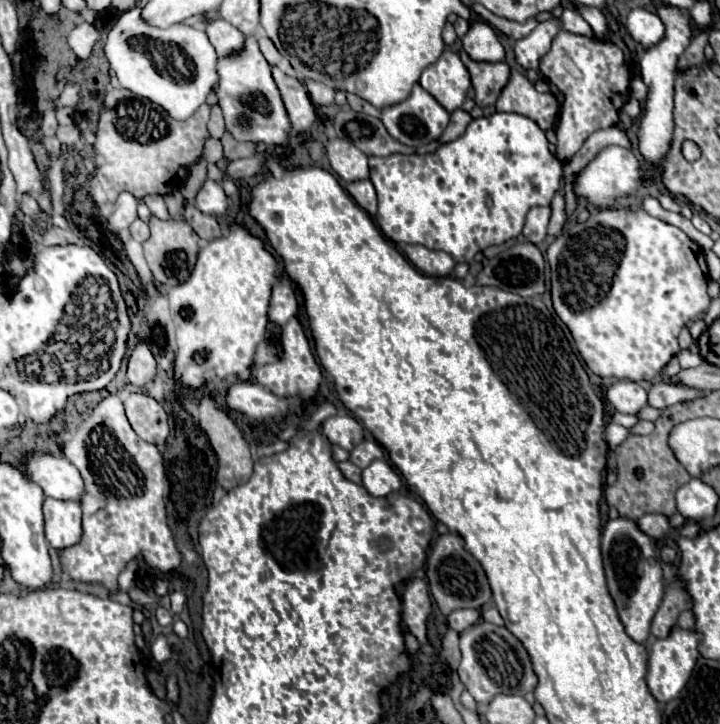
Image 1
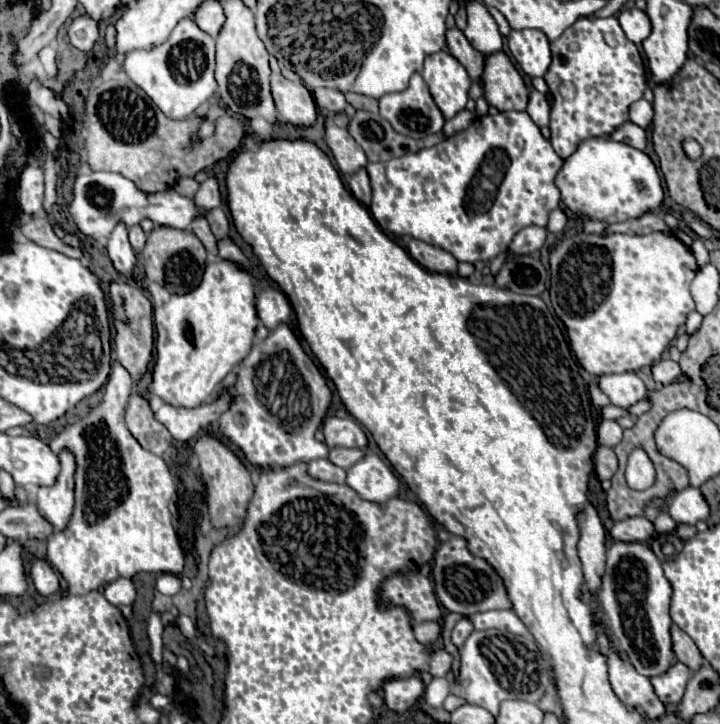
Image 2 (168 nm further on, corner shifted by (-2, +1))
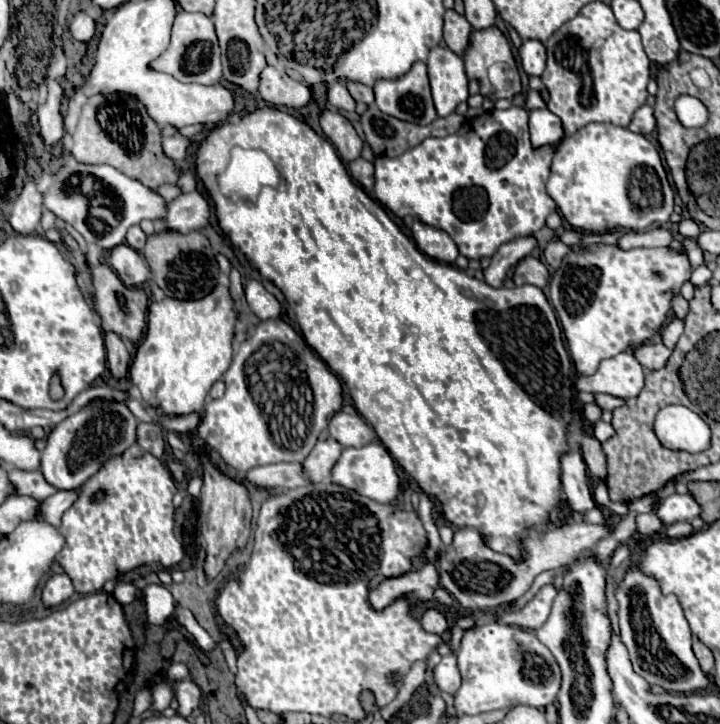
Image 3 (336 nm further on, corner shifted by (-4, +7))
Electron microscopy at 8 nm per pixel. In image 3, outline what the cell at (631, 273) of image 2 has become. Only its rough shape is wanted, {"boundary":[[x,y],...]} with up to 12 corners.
{"boundary":[[670,246],[570,250],[550,280],[576,370],[658,336]]}

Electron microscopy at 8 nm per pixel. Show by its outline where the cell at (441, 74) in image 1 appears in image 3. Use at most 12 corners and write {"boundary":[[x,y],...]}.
{"boundary":[[434,46],[426,66],[438,116],[468,98],[462,58]]}

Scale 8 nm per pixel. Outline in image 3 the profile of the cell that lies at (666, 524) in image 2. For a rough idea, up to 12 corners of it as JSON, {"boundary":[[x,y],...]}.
{"boundary":[[654,512],[640,514],[636,526],[640,534],[652,536],[664,524]]}

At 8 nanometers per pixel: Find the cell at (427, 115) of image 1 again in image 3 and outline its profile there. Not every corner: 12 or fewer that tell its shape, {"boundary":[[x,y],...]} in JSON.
{"boundary":[[424,62],[378,80],[376,106],[422,126],[438,118]]}

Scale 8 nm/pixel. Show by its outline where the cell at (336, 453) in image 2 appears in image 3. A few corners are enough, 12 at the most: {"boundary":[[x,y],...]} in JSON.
{"boundary":[[318,442],[304,460],[312,482],[326,482],[342,454],[342,444]]}

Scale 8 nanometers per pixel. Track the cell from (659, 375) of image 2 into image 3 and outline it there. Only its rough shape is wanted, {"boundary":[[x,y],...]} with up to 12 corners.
{"boundary":[[654,340],[636,348],[634,356],[646,370],[668,364],[670,350]]}

